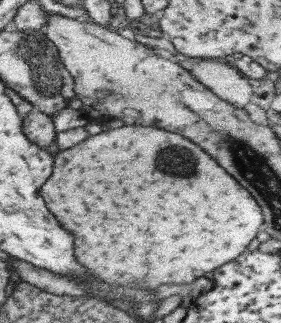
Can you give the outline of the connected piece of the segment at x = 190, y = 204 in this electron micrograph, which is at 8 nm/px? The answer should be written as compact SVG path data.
M130 125L130 127L112 129L112 131L100 133L100 135L94 135L88 141L80 143L78 147L58 153L52 181L48 181L48 185L44 185L44 199L48 201L48 207L52 209L52 213L56 213L58 221L62 225L66 225L68 231L74 233L76 257L94 277L98 277L106 283L112 283L112 285L130 285L130 287L148 287L148 289L156 289L160 285L172 285L172 283L176 283L176 285L191 284L198 277L204 277L206 273L222 268L244 251L244 247L254 239L254 235L258 233L258 227L262 223L262 207L204 149L200 149L196 143L188 141L186 137L180 137L178 133L168 133L164 129L142 127L142 125Z

